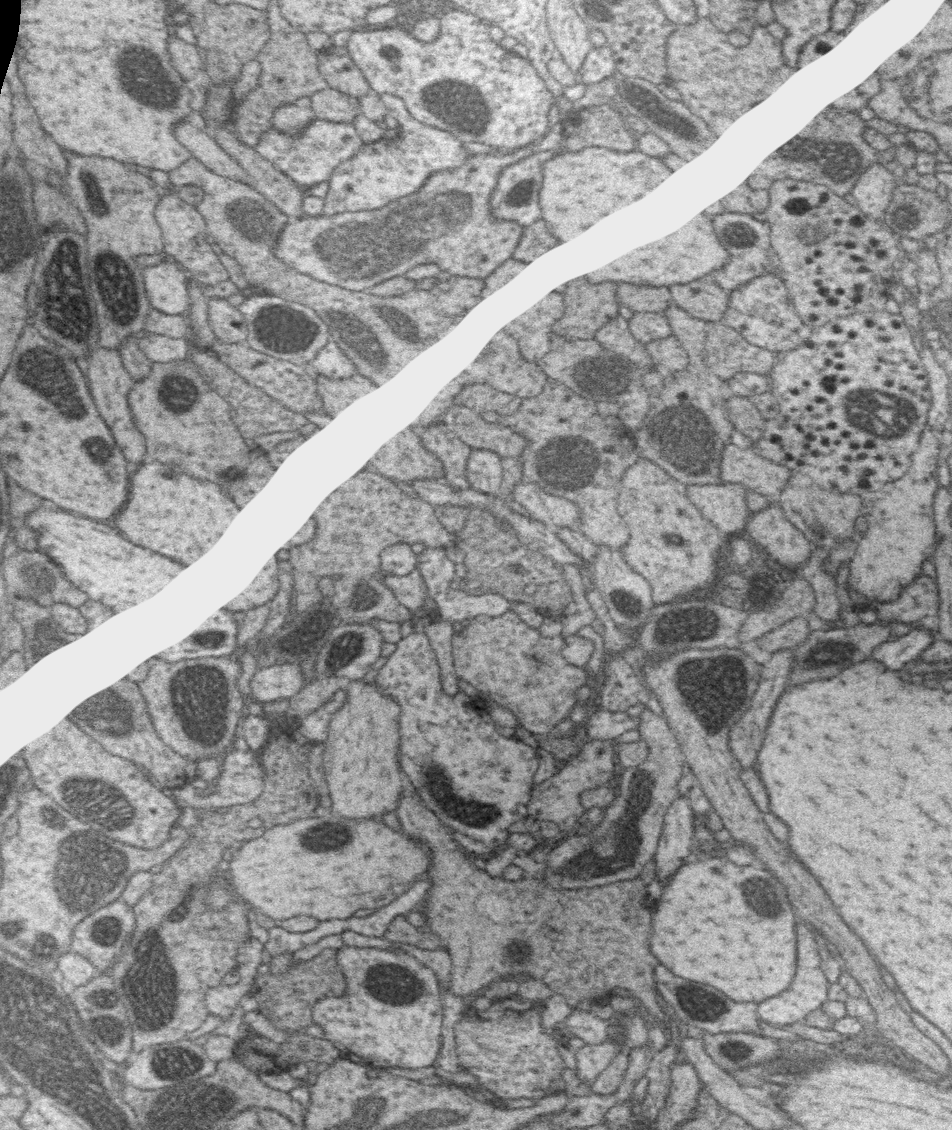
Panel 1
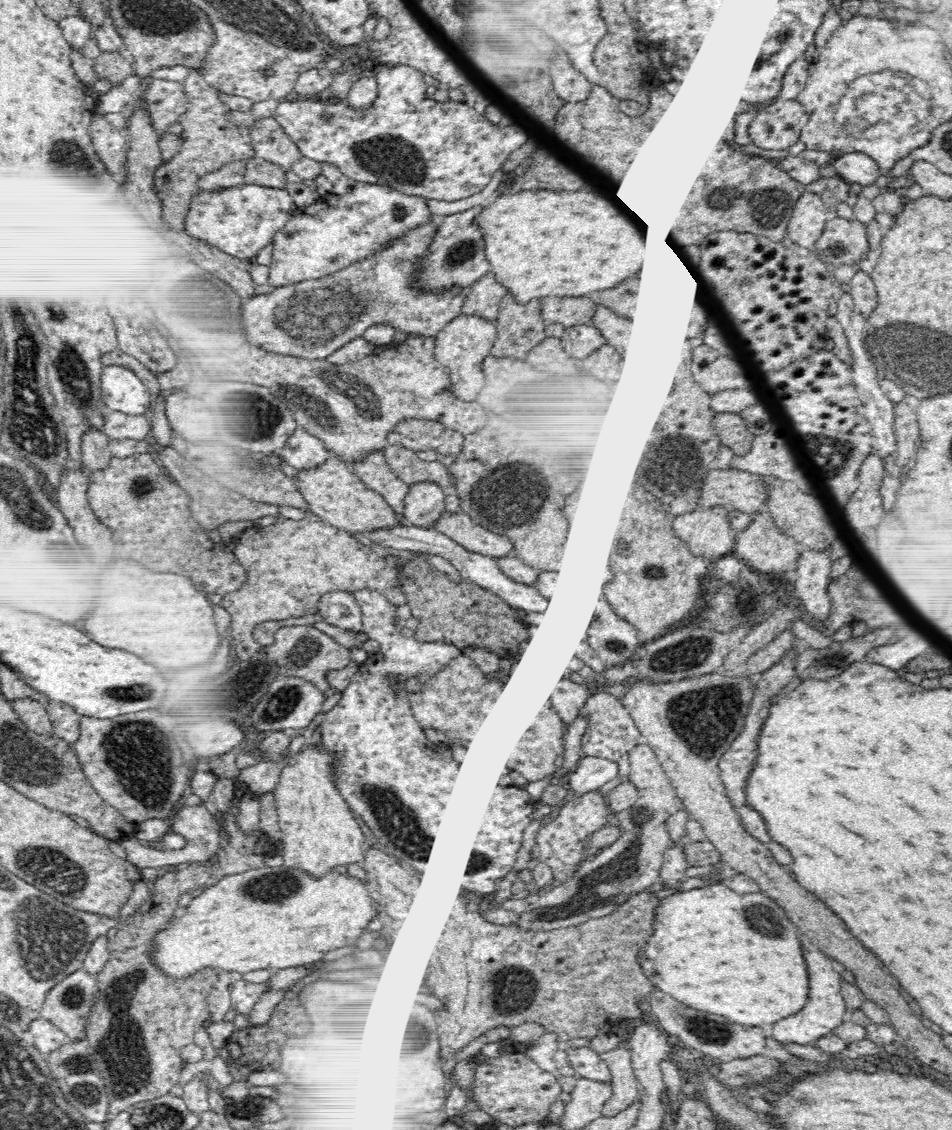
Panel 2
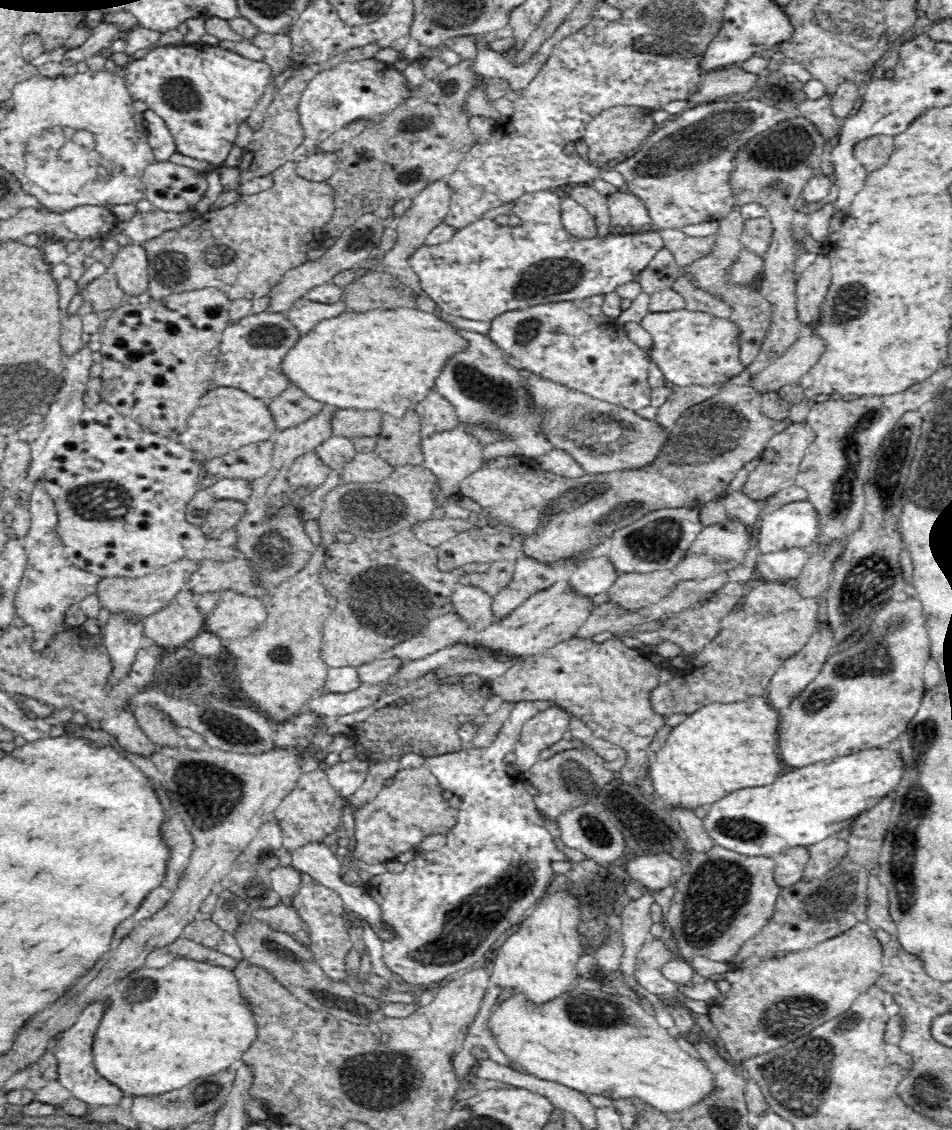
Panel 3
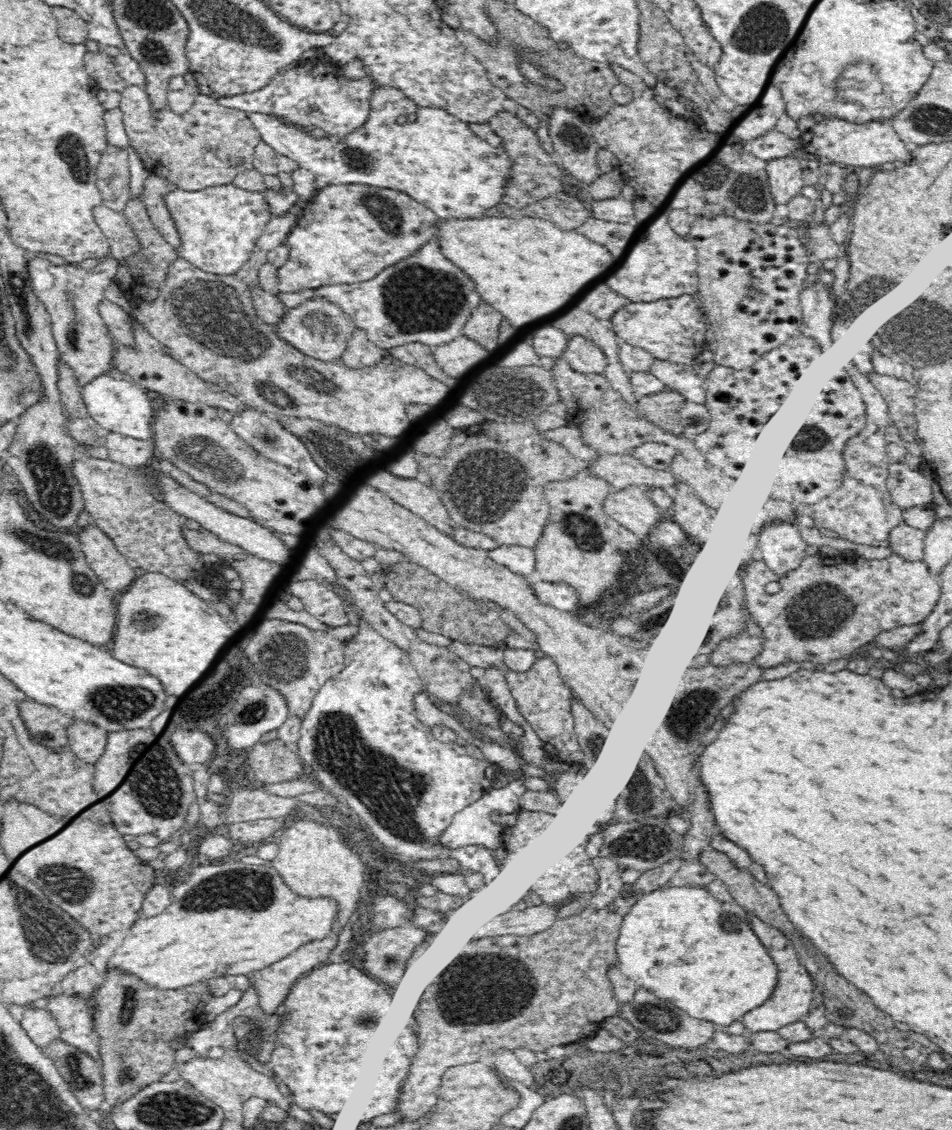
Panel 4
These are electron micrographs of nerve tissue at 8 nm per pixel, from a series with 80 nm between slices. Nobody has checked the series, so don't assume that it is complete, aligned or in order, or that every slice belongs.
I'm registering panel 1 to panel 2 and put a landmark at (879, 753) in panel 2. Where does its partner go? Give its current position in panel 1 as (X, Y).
(879, 743)

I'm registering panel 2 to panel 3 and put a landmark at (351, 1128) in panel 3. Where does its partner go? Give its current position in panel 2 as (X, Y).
(526, 1038)

